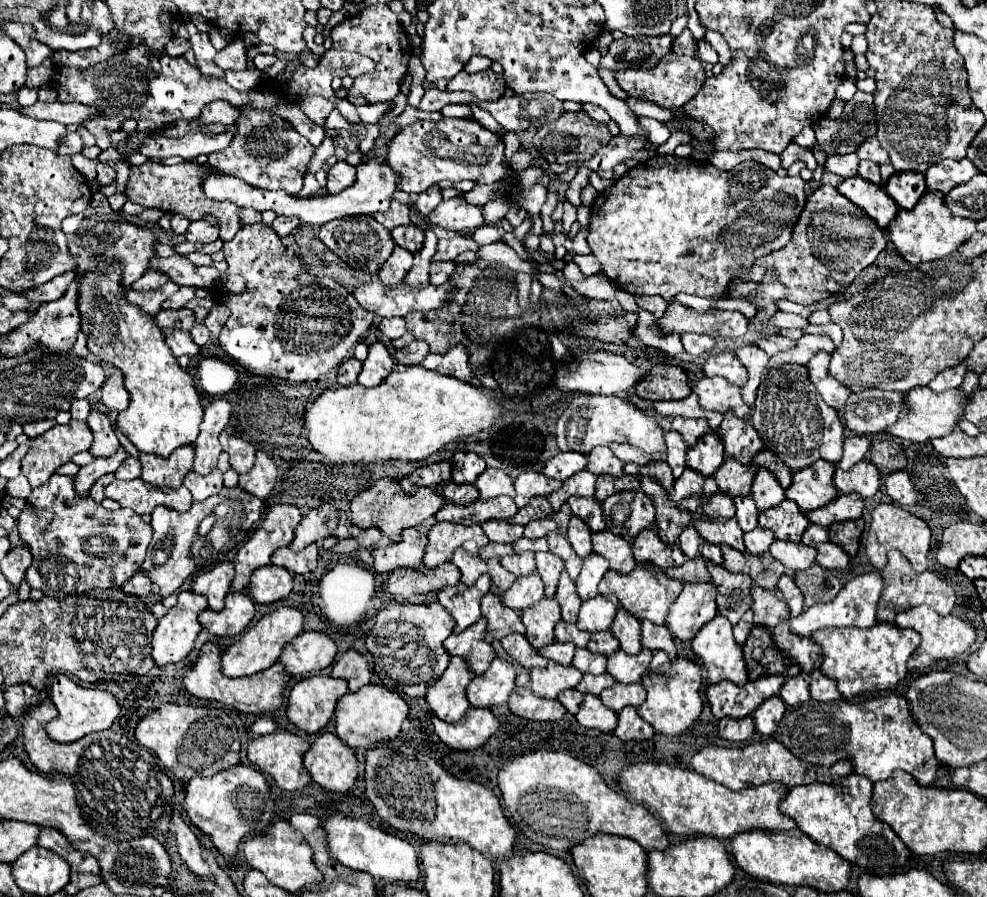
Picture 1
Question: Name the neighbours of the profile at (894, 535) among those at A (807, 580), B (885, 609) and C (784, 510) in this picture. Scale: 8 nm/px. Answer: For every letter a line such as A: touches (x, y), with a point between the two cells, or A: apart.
A: apart
B: touches (905, 557)
C: apart

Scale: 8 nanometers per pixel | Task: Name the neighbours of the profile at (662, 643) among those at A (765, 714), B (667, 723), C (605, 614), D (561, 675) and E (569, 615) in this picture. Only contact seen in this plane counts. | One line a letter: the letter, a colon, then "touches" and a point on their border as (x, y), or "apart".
A: apart
B: touches (666, 652)
C: apart
D: apart
E: apart

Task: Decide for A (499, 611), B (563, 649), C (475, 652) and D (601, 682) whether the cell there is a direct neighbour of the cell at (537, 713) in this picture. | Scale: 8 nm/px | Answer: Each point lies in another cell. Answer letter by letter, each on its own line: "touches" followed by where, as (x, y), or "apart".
A: apart
B: apart
C: apart
D: apart

